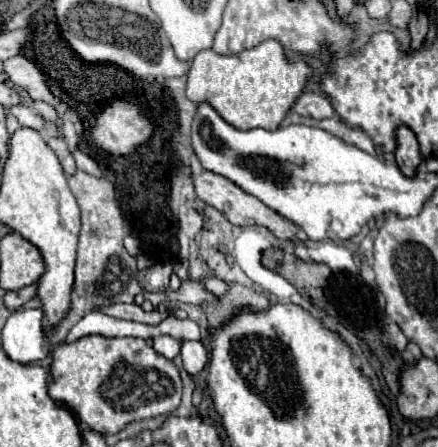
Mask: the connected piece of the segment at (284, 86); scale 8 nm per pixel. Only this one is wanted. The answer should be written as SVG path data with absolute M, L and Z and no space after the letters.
M276 40L260 42L256 48L240 54L222 56L214 50L202 50L190 64L186 80L186 98L194 104L210 104L228 124L238 130L276 130L288 110L300 96L312 68L298 54L284 56Z

